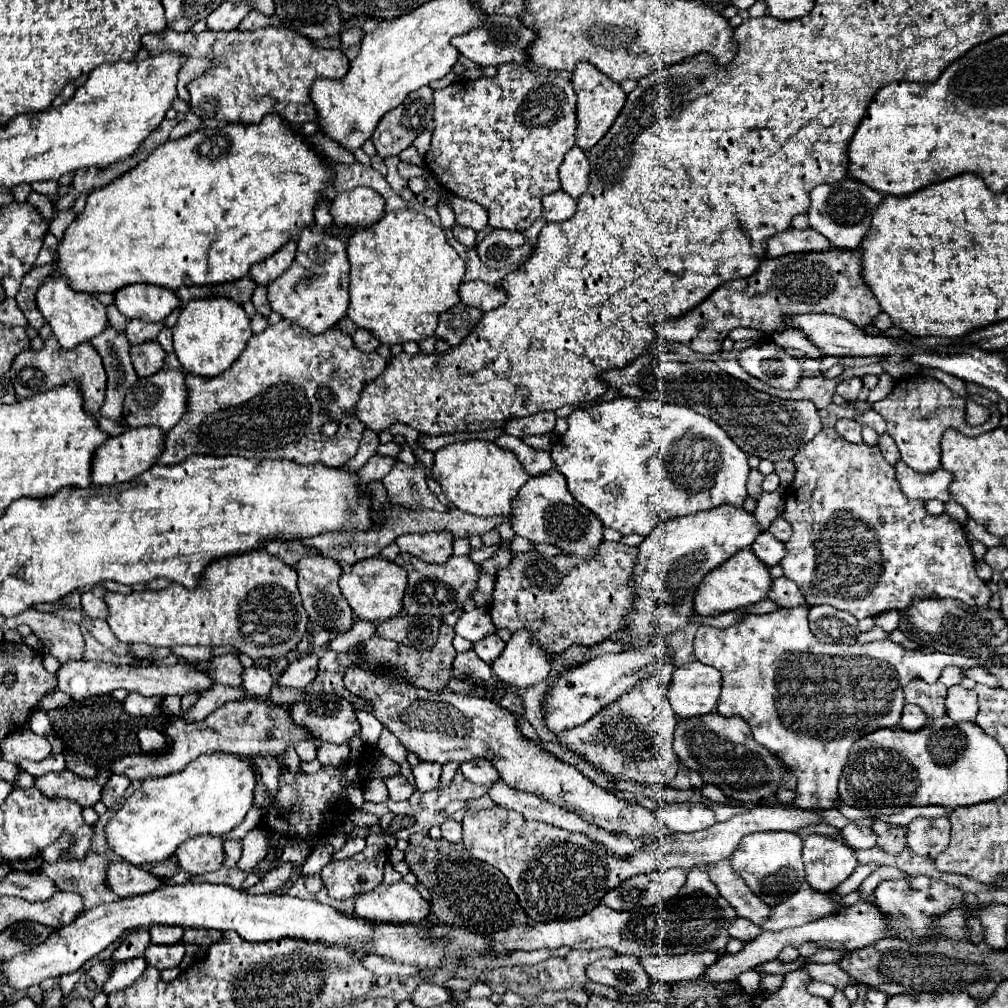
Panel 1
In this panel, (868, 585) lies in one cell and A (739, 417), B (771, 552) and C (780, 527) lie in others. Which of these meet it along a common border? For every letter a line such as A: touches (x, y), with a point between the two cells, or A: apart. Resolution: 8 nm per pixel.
A: touches (807, 442)
B: touches (784, 553)
C: touches (789, 525)

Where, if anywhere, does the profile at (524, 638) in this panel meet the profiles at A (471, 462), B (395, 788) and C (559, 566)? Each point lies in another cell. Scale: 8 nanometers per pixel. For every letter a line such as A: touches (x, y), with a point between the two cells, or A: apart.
A: apart
B: apart
C: touches (535, 639)

